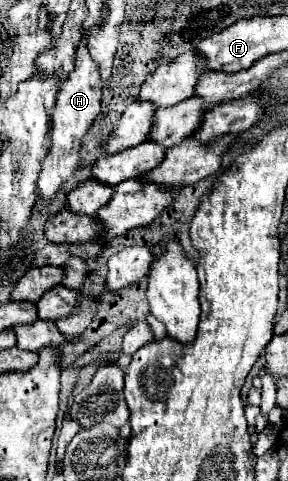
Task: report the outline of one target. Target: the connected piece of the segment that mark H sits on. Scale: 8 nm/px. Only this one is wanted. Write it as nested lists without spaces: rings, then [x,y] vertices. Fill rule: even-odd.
[[[82,37],[80,45],[76,49],[76,67],[60,83],[56,105],[54,105],[52,115],[50,115],[52,147],[42,161],[42,171],[40,171],[40,179],[38,179],[38,191],[40,191],[44,201],[52,201],[54,195],[58,193],[60,185],[76,173],[78,157],[80,157],[80,141],[100,113],[100,97],[102,97],[100,67],[92,61],[92,57],[86,49],[86,37]]]

